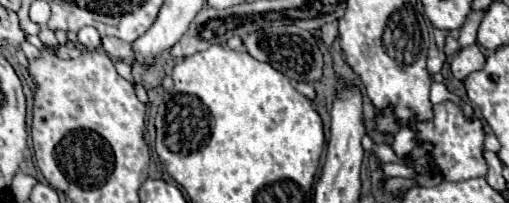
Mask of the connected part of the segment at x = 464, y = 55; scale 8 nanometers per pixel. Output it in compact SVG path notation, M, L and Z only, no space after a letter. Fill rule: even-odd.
M470 45L470 47L464 47L460 49L454 57L452 57L452 75L460 81L464 81L464 77L472 71L478 71L484 67L484 53L478 49L478 45Z

